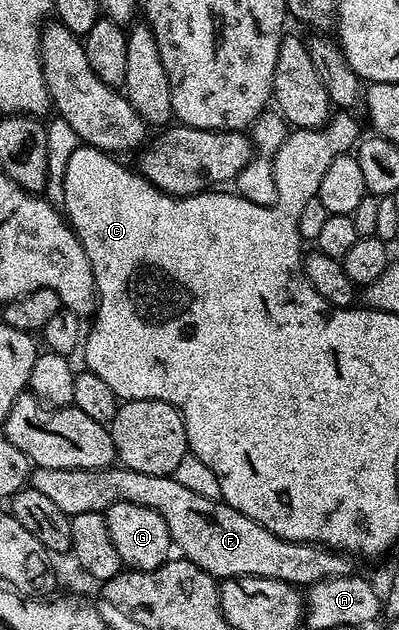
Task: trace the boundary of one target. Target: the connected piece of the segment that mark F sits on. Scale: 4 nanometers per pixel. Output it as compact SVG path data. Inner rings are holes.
M113 466L111 468L99 468L98 470L62 470L61 468L38 468L33 467L32 475L30 477L30 487L34 490L39 490L45 498L50 498L50 502L54 502L54 506L58 506L58 510L62 510L68 515L69 518L77 516L78 514L90 514L91 512L107 512L112 504L118 502L130 502L131 504L141 504L150 510L154 510L166 522L168 533L172 539L173 545L178 549L180 548L179 555L183 559L194 562L194 566L198 566L202 570L206 570L211 576L219 578L221 581L234 580L238 576L257 576L258 578L270 578L278 582L286 582L287 584L294 584L297 586L307 586L309 584L317 584L326 578L338 578L339 576L353 575L354 568L347 555L343 551L333 550L322 544L307 544L306 542L294 542L293 540L283 540L274 534L270 534L270 530L266 530L266 526L262 526L258 522L254 522L254 518L246 518L246 514L242 514L238 509L230 507L224 503L223 500L211 500L202 494L194 494L194 490L190 490L187 486L182 486L182 482L176 480L175 475L171 476L155 476L154 474L138 474L138 470L130 470L123 466Z

